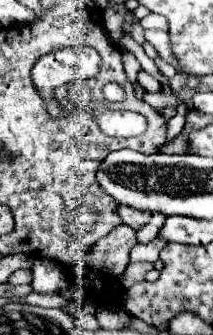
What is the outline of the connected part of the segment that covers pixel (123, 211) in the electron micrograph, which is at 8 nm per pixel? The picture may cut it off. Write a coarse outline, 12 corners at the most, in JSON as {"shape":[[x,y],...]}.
{"shape":[[124,207],[116,209],[122,223],[138,231],[150,221],[150,211]]}

